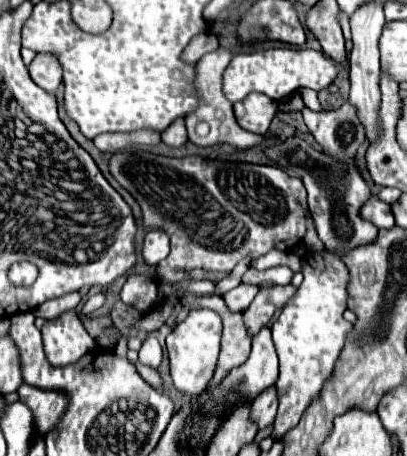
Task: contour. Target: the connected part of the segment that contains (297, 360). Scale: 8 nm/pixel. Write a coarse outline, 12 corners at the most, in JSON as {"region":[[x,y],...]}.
{"region":[[329,252],[271,326],[279,354],[275,440],[335,370],[349,280]]}

